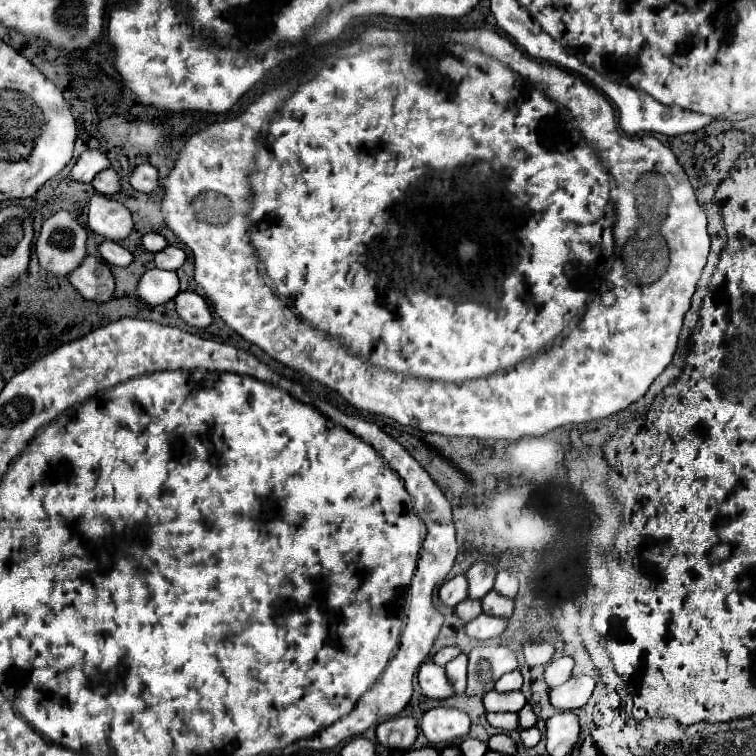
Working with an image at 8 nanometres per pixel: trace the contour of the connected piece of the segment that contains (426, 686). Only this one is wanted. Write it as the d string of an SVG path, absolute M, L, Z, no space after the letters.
M427 660L421 666L417 678L419 678L419 686L421 686L421 690L427 698L443 700L443 698L449 698L449 696L455 694L455 688L447 682L445 668L435 664L433 660Z

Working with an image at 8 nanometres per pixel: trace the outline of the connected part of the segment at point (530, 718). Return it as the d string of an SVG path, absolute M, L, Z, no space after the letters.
M525 704L523 710L519 712L519 726L521 728L531 728L531 726L535 726L535 722L537 722L537 718L535 718L535 712L533 712L531 704Z

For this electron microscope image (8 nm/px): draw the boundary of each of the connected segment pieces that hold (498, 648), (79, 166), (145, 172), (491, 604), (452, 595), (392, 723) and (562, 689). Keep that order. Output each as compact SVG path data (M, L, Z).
M501 642L477 646L469 652L469 682L467 694L485 694L495 682L519 666L517 652Z
M87 150L77 158L71 170L71 178L77 182L91 182L101 170L107 170L107 168L111 168L111 162L105 158L103 152Z
M141 164L135 168L133 176L131 176L131 186L139 192L155 192L159 188L159 174L157 174L157 168L153 168L151 164Z
M491 590L487 596L483 596L481 602L483 602L483 612L485 614L505 616L505 618L509 618L513 614L513 600L507 598L507 596L501 596L495 590Z
M465 572L457 574L451 580L445 580L439 588L439 600L445 606L457 606L461 600L467 598L467 578Z
M395 716L377 726L377 740L383 746L407 750L417 738L417 720L413 716Z
M577 674L551 690L551 704L557 710L577 710L587 704L591 692L593 692L593 678L587 674Z

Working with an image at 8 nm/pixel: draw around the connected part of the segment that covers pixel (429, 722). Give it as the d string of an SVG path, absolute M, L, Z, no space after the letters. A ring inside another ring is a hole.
M439 706L427 710L421 720L421 730L427 736L431 746L451 744L457 738L465 738L469 734L469 716L459 708Z

